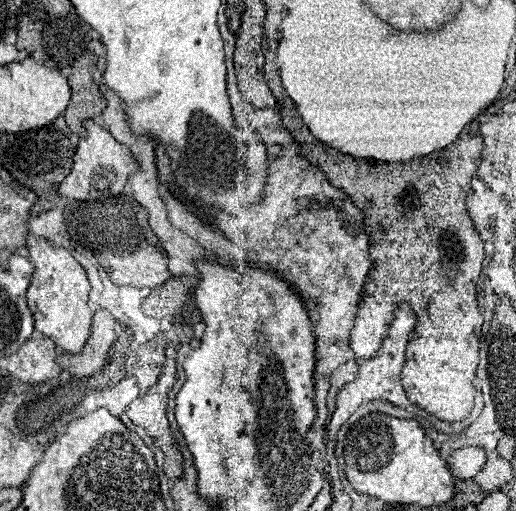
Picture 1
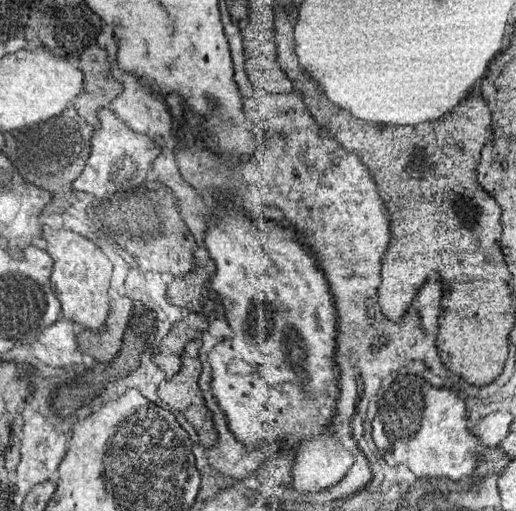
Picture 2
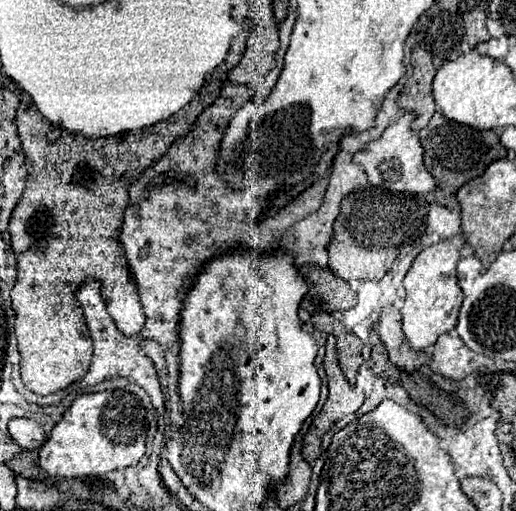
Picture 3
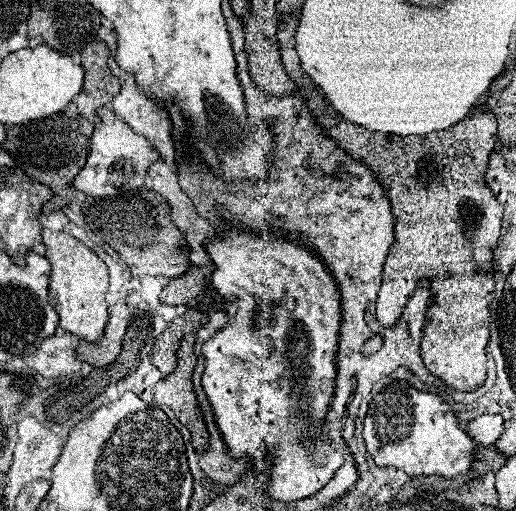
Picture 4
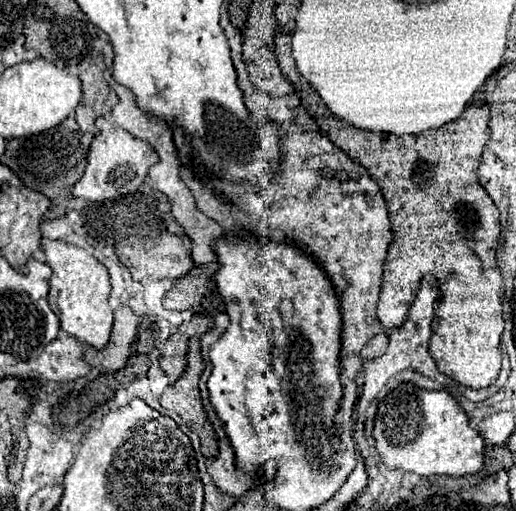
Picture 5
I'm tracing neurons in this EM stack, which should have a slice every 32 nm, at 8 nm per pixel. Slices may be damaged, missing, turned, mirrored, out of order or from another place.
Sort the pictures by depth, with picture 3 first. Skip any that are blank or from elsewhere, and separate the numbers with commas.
3, 1, 5, 4, 2

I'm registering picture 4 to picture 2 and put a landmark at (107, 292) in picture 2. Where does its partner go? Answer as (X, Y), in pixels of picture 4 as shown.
(105, 298)

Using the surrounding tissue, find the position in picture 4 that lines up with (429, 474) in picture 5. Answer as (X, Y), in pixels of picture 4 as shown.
(417, 475)

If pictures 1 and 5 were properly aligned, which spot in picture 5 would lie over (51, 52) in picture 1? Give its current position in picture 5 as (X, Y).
(58, 51)

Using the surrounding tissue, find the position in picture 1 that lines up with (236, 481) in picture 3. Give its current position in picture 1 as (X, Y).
(250, 508)

